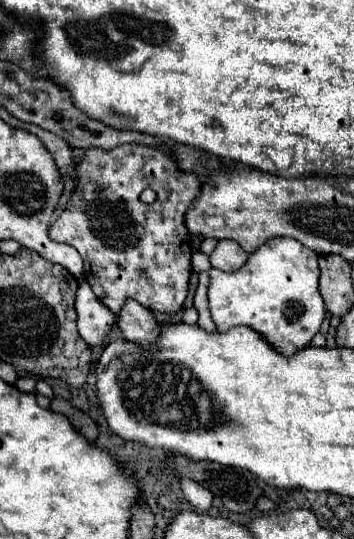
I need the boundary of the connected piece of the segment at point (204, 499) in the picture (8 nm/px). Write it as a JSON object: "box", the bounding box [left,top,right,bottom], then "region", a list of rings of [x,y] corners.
{"box":[181,479,211,511],"region":[[[181,479],[181,489],[185,493],[185,499],[201,509],[201,511],[207,511],[211,507],[211,493],[207,489],[203,489],[201,485],[195,485],[195,481],[189,481],[189,479]]]}

